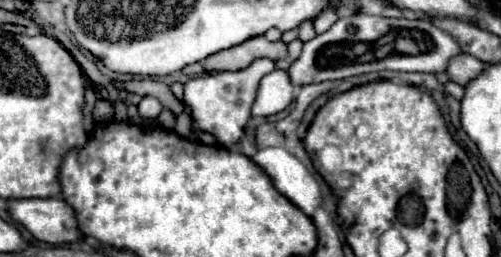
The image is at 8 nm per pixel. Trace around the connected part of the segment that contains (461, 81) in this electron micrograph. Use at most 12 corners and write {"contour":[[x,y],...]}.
{"contour":[[471,54],[449,60],[449,80],[465,86],[485,64]]}

